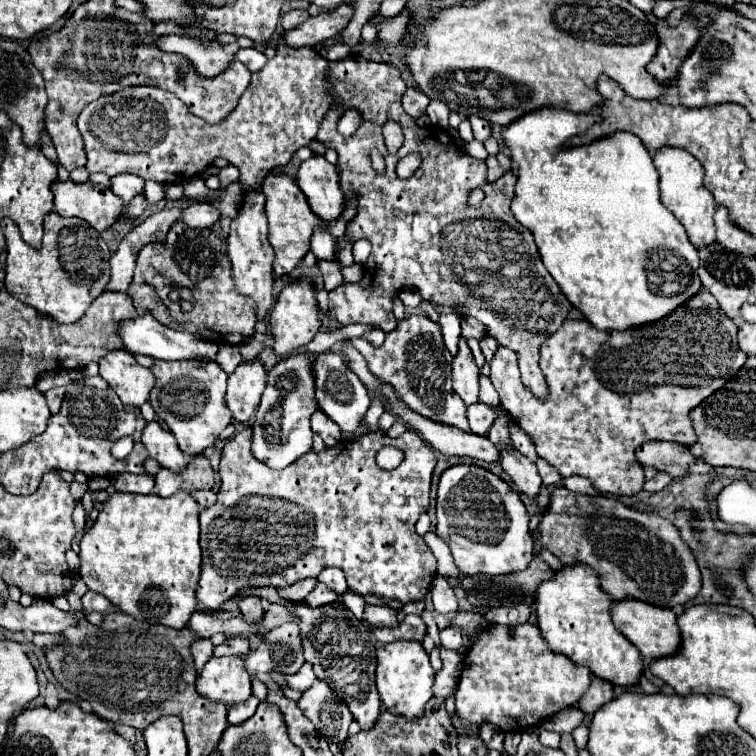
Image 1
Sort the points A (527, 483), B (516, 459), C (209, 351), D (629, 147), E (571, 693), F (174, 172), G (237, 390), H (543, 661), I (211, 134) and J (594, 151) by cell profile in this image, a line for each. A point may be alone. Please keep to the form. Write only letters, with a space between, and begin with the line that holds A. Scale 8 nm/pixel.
A B
C
D J
E H
F I
G

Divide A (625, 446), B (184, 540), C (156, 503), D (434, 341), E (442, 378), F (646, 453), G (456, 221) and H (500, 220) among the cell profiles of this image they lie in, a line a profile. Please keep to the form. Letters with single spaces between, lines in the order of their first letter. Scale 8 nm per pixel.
A
B C
D E
F
G H

